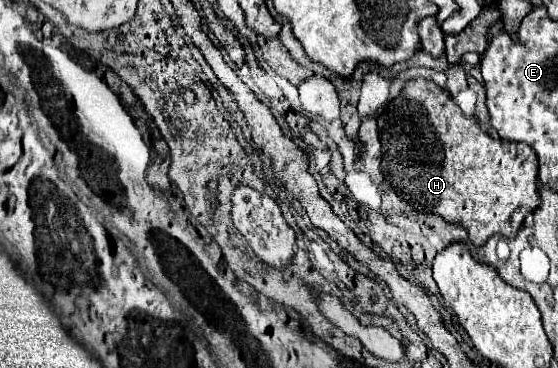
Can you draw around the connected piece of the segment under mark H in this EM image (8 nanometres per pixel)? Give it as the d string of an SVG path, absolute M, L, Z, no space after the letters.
M410 79L406 81L404 89L400 91L398 97L394 97L392 101L388 101L382 109L382 113L378 115L378 135L382 141L382 173L386 177L386 181L392 185L392 189L408 189L406 193L410 193L410 197L418 197L418 205L442 215L448 223L458 223L462 227L468 229L470 239L474 241L474 245L484 245L492 235L504 235L508 239L516 237L516 233L522 227L522 221L526 217L526 213L532 213L538 203L540 203L540 195L538 195L538 161L536 161L536 153L532 153L532 147L524 145L524 143L508 143L502 139L492 139L486 131L480 129L478 121L474 117L468 117L460 111L460 107L456 105L456 101L450 97L448 91L444 91L442 87L438 87L434 81L428 79Z

